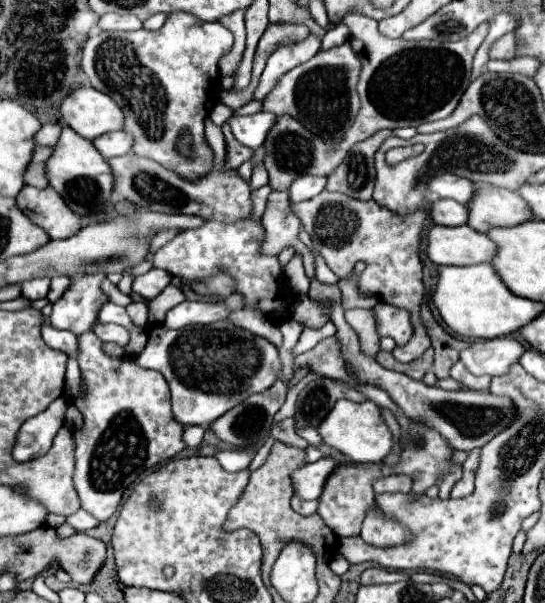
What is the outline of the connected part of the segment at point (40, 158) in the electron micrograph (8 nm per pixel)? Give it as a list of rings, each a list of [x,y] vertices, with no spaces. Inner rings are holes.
[[[36,147],[30,165],[24,171],[24,181],[26,185],[34,185],[34,187],[46,187],[46,179],[44,179],[44,163],[48,159],[48,155],[52,153],[50,147]]]

